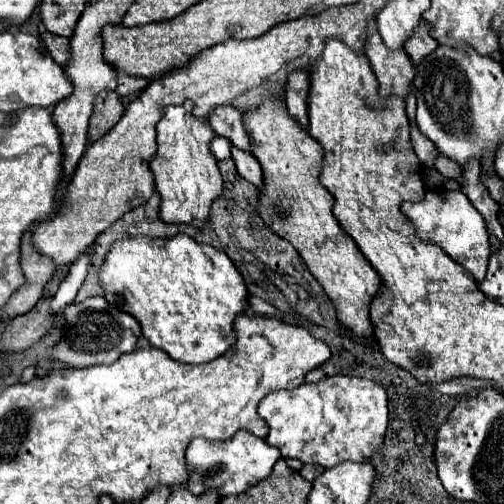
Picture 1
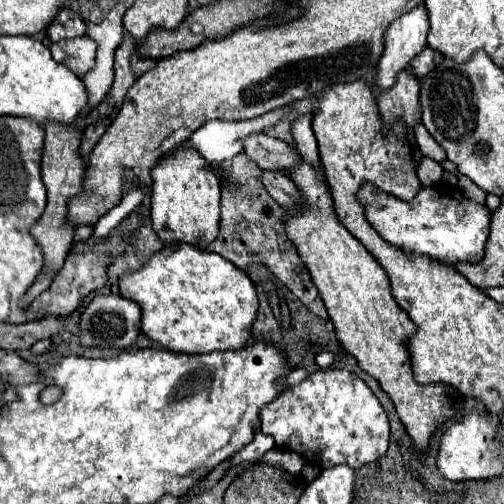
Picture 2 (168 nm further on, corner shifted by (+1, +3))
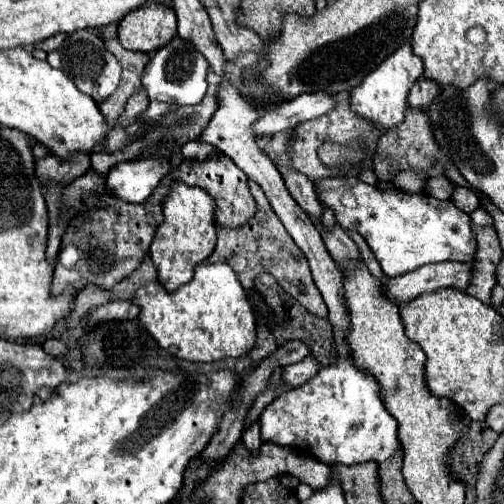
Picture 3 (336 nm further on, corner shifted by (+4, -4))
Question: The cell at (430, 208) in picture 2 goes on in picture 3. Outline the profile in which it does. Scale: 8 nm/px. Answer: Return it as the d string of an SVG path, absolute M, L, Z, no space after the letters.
M354 175L320 179L316 183L320 201L326 203L344 229L358 231L382 265L386 277L398 277L428 263L462 261L472 263L478 243L468 213L452 201L438 201L432 195L382 191Z

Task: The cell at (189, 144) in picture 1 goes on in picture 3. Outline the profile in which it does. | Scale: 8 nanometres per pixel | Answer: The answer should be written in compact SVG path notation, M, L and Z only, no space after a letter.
M182 181L170 183L170 191L164 197L162 213L164 221L158 225L154 241L150 245L150 257L158 269L158 279L168 291L176 291L188 283L194 275L194 267L200 265L216 247L216 219L214 201L206 191L188 187Z

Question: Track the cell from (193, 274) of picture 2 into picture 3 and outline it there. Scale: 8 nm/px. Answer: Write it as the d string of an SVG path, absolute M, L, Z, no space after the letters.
M200 263L194 279L176 291L166 291L160 281L138 287L132 299L142 311L138 321L154 341L186 361L214 363L228 357L248 355L256 343L256 317L244 287L226 263Z

